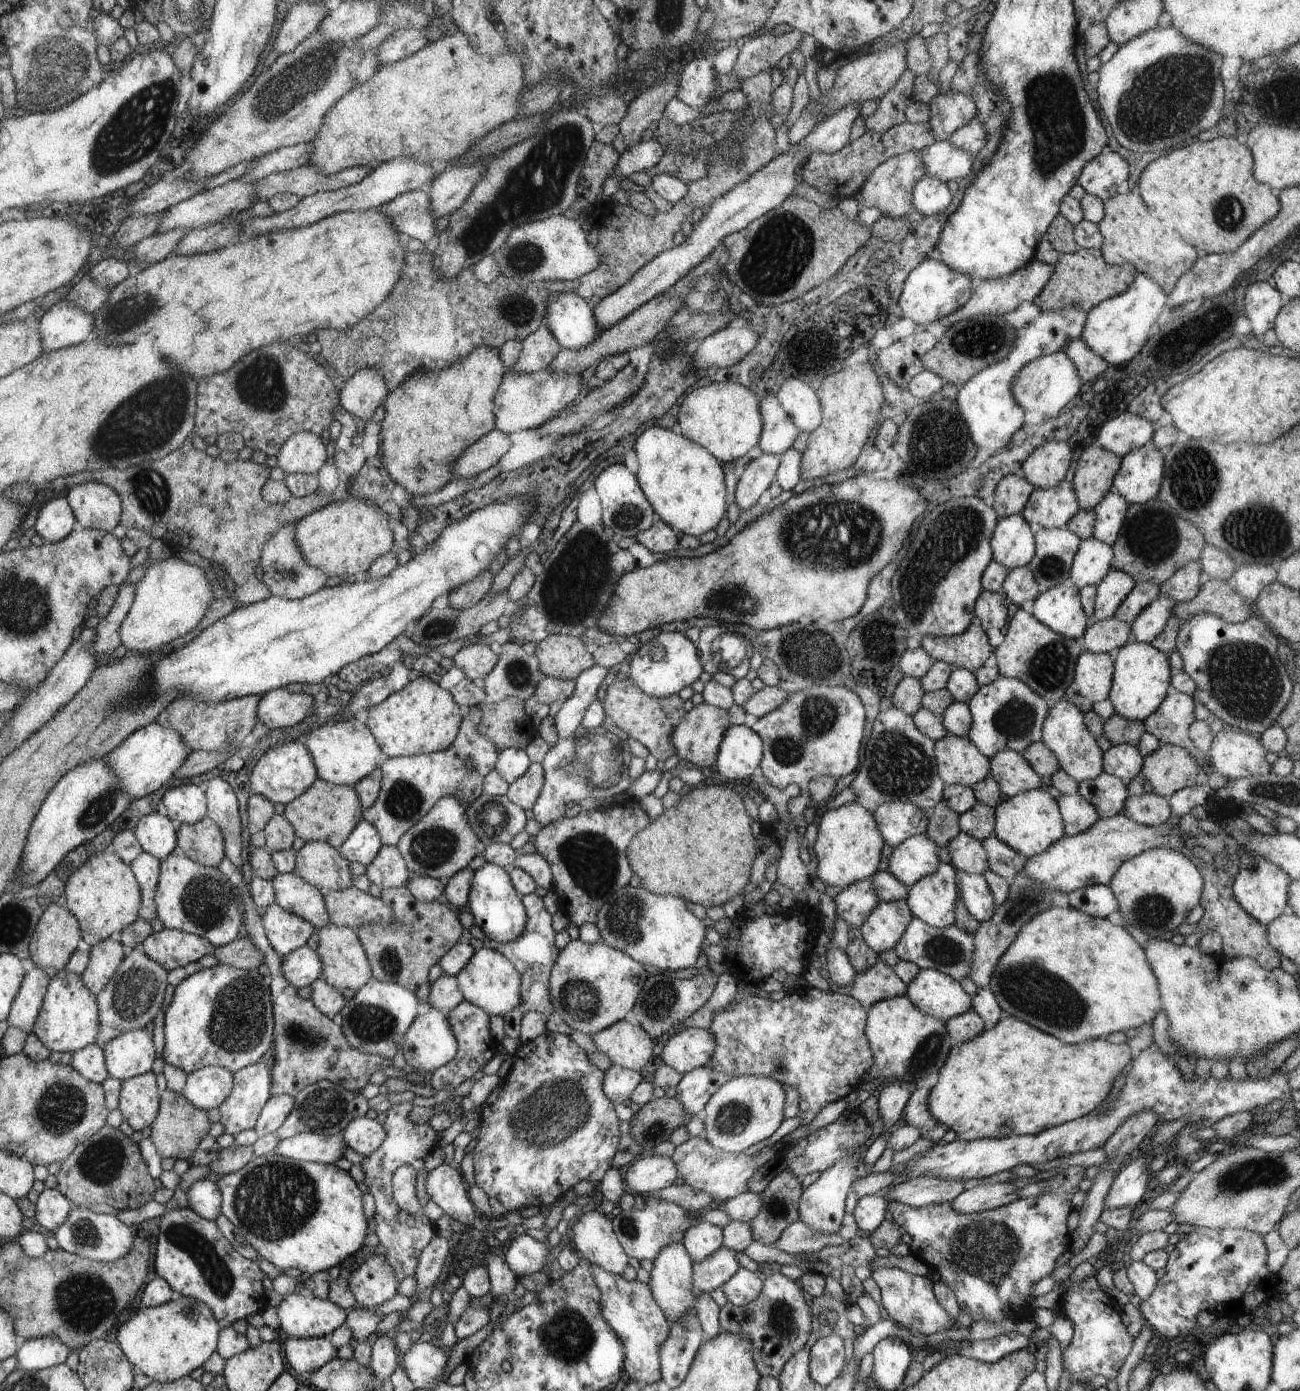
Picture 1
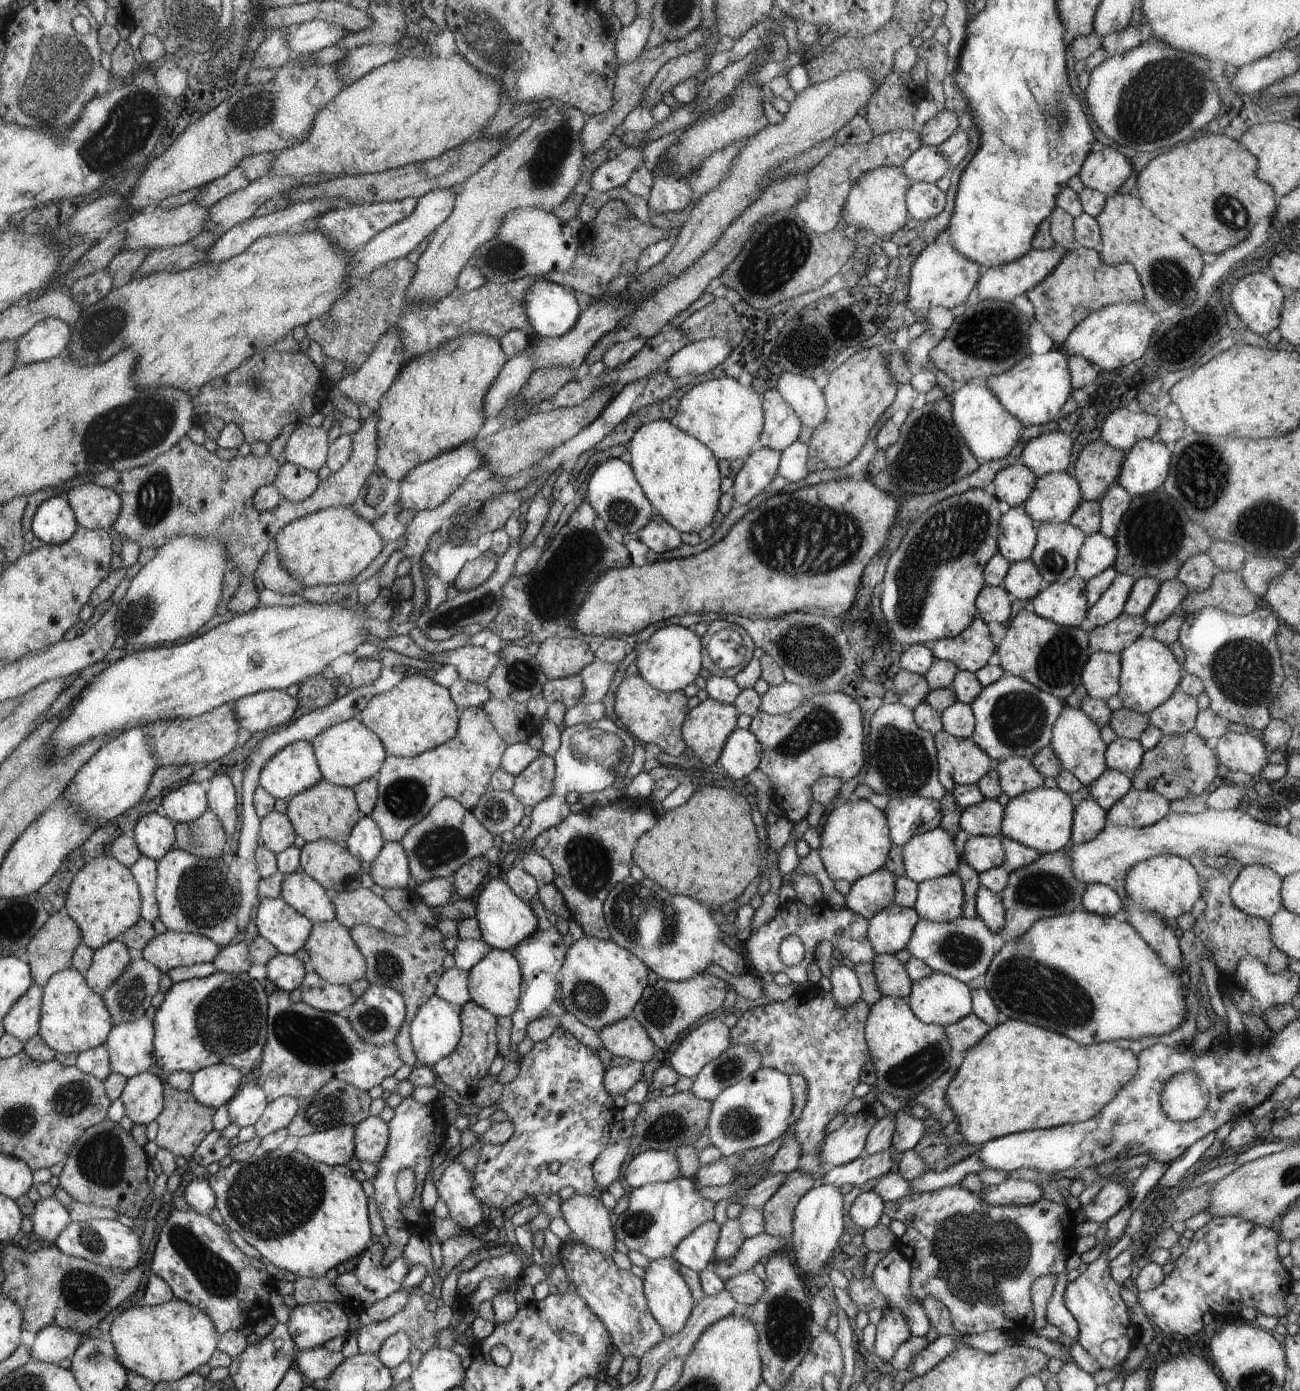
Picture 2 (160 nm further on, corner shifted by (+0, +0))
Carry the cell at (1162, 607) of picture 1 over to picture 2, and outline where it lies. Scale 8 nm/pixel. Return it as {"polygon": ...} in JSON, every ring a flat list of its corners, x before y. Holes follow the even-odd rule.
{"polygon":[[1177,578,1161,582,1152,604,1143,616,1149,626,1166,620,1177,608,1180,608,1181,602,1191,591]]}

